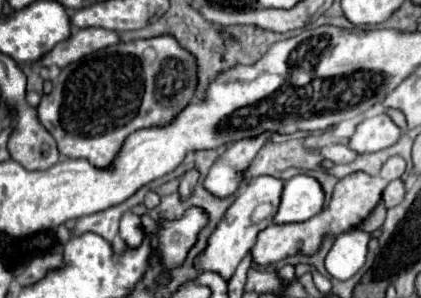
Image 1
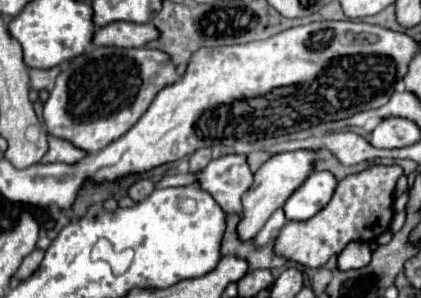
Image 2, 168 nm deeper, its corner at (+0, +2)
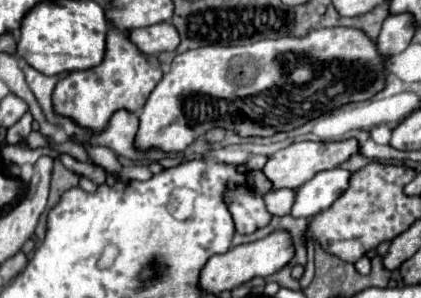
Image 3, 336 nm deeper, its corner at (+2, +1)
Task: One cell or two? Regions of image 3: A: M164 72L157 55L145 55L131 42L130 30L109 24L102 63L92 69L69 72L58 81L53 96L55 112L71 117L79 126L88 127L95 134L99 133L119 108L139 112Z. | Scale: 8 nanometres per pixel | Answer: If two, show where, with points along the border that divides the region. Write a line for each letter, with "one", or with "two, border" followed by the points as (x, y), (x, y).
A: one

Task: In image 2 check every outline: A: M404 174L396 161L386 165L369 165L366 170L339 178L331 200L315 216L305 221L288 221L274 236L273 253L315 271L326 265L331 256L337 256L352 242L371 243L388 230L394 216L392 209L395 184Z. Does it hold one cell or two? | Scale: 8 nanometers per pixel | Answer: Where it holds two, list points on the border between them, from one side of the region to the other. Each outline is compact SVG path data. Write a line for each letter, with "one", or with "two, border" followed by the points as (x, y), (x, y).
A: one

